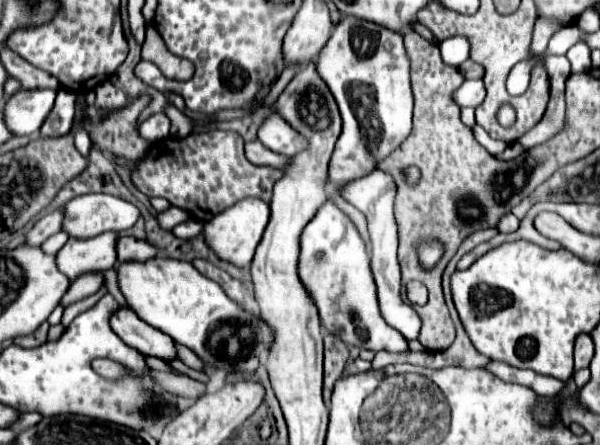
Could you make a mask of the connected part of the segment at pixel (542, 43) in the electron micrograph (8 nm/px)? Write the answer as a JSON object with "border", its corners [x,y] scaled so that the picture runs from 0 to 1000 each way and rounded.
{"border":[[[898,38],[895,52],[892,52],[892,70],[888,70],[885,115],[895,119],[895,124],[908,124],[918,79],[925,79],[935,65],[938,61],[932,56],[932,47],[922,47],[922,38]]]}

